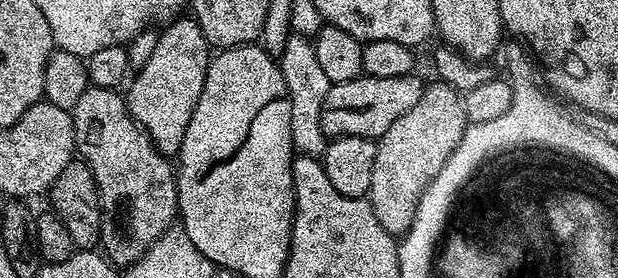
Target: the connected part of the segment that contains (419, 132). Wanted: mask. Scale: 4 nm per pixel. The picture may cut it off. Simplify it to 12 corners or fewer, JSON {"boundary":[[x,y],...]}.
{"boundary":[[426,85],[376,139],[367,197],[407,232],[466,125],[462,95]]}

